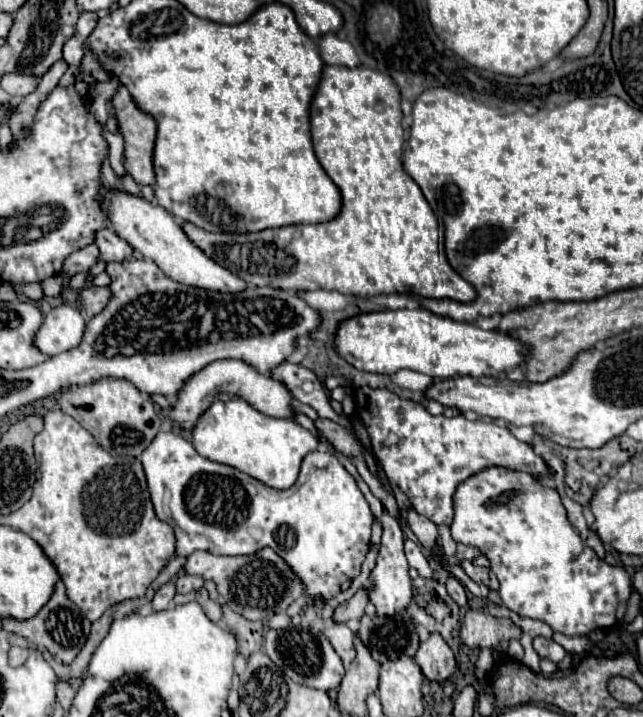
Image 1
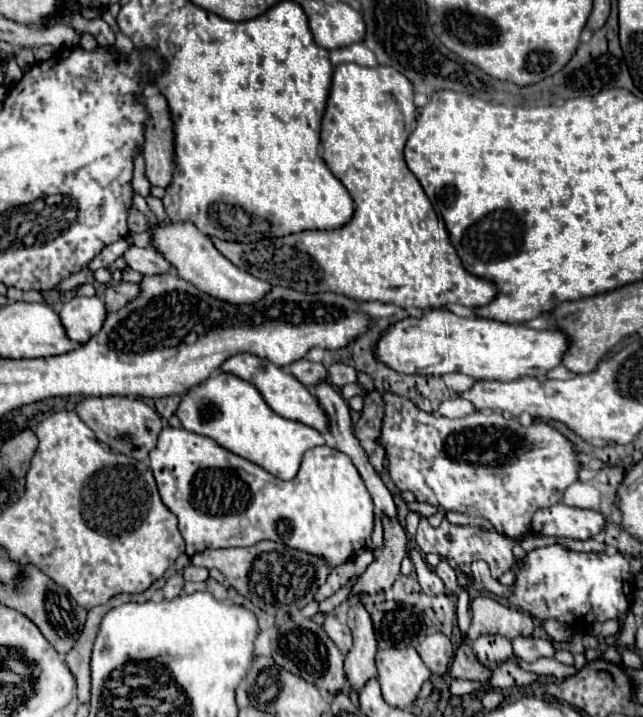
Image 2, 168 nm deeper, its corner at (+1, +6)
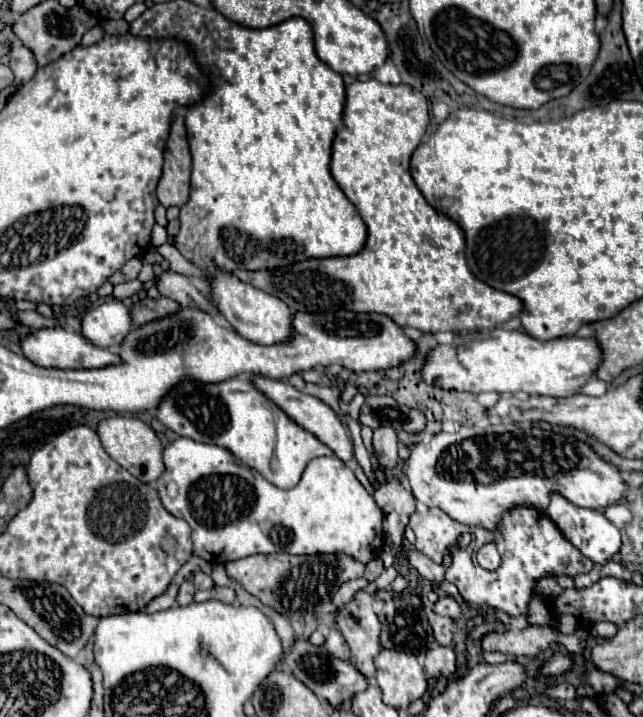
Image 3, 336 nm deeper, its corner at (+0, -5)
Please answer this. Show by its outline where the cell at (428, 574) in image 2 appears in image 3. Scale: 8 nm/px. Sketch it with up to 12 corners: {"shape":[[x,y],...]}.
{"shape":[[440,595],[432,605],[438,615],[462,615],[450,595]]}

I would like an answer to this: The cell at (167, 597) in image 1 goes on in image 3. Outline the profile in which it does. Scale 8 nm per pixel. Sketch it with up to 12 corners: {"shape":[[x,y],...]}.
{"shape":[[184,581],[178,589],[176,603],[188,605],[192,603],[194,585]]}

